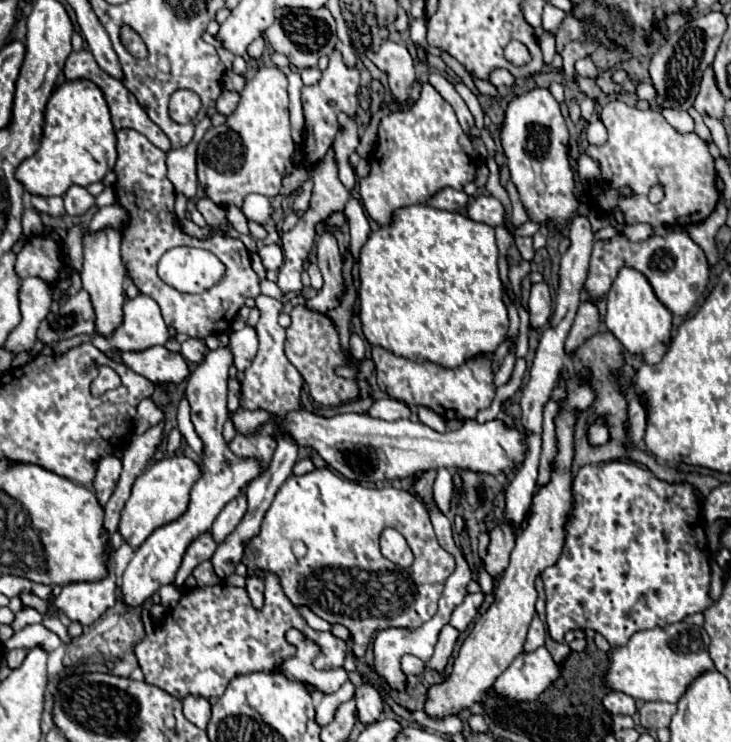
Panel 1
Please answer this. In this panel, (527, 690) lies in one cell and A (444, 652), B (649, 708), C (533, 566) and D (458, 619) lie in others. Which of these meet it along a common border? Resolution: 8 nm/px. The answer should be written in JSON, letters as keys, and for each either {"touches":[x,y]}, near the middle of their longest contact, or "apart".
{"A":"apart","B":"apart","C":{"touches":[507,667]},"D":"apart"}

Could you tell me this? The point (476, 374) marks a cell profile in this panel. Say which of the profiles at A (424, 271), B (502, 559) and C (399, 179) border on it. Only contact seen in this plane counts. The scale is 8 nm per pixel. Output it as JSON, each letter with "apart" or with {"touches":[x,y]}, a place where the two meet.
{"A":{"touches":[451,367]},"B":"apart","C":"apart"}

